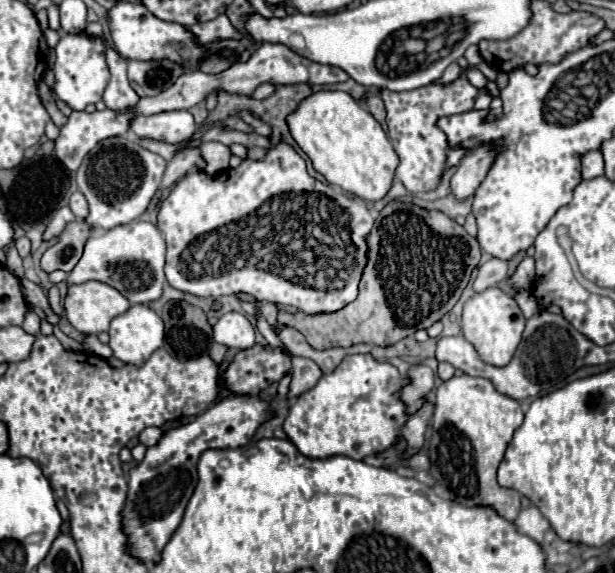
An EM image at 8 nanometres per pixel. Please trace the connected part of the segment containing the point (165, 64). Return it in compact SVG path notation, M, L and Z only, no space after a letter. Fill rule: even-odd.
M161 59L161 61L129 61L129 83L141 95L157 95L169 89L187 69L181 63Z

